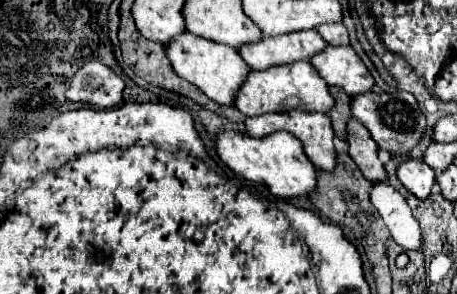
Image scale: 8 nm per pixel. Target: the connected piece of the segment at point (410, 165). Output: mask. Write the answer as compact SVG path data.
M414 158L404 160L396 168L396 176L400 178L402 186L416 198L430 196L430 190L434 186L434 170L426 168L422 160L414 160Z

